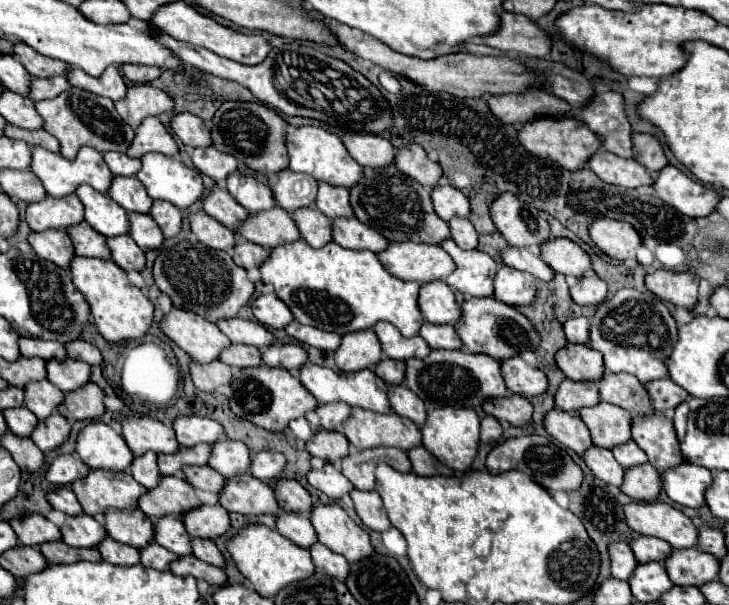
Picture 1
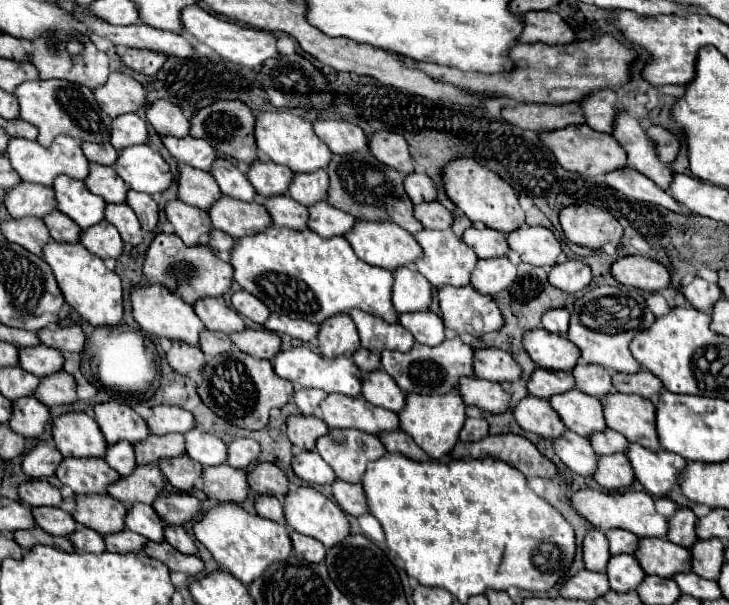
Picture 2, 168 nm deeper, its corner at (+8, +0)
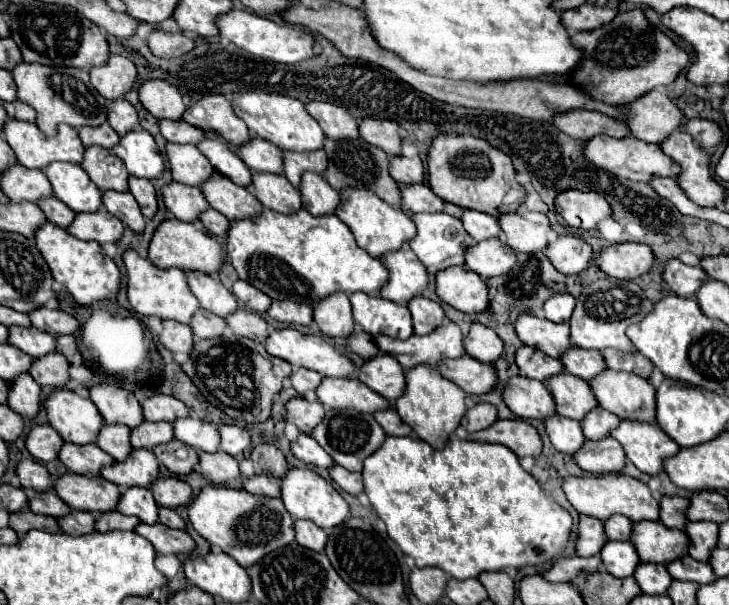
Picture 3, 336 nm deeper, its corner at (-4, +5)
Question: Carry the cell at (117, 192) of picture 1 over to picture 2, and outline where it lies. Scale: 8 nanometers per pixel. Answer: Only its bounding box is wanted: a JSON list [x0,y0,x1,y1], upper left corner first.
[84,163,128,203]

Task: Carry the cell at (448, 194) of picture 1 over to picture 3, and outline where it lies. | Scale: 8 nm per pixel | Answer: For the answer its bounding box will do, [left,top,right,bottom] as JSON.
[390,156,426,184]

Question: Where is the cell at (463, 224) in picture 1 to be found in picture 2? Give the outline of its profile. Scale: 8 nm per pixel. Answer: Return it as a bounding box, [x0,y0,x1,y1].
[414,201,452,229]

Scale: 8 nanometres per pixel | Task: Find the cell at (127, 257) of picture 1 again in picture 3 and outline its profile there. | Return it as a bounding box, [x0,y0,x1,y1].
[68,208,124,244]

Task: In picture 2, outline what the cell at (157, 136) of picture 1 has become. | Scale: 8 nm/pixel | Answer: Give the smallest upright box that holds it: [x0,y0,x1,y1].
[110,113,148,151]

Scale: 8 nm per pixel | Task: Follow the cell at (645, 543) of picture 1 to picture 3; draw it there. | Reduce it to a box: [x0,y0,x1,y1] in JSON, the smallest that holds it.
[604,514,632,542]

